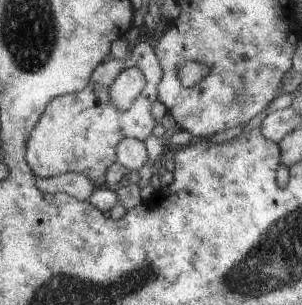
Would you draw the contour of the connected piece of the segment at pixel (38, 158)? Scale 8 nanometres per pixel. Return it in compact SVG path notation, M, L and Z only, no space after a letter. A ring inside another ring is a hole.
M136 41L126 60L110 57L101 63L87 88L57 97L49 103L27 143L26 158L37 178L79 173L90 178L97 187L103 187L109 167L118 162L117 145L121 140L133 137L146 141L153 134L157 126L153 104L158 101L157 88L164 79L163 66L154 48L149 41ZM133 67L143 72L147 86L129 110L121 110L111 102L111 88L120 74Z

